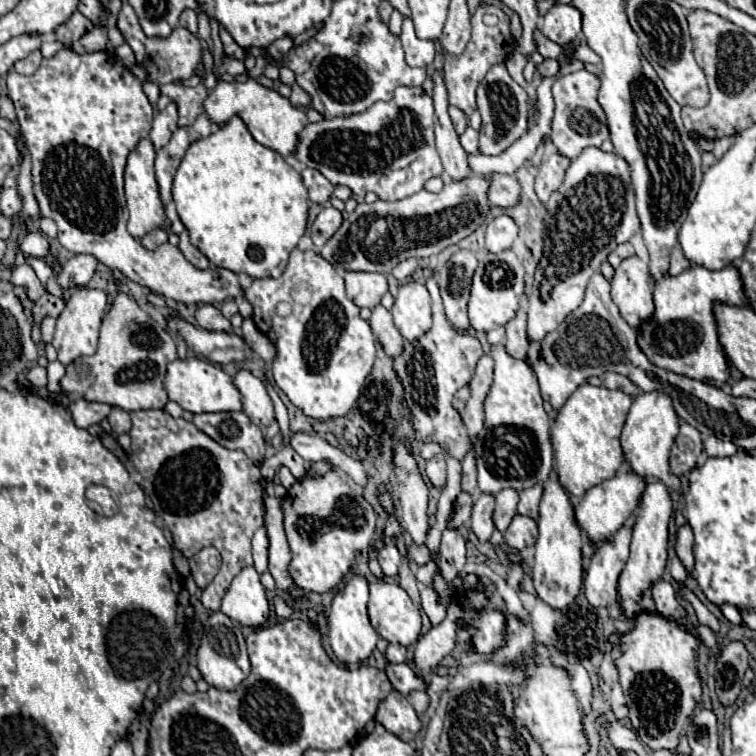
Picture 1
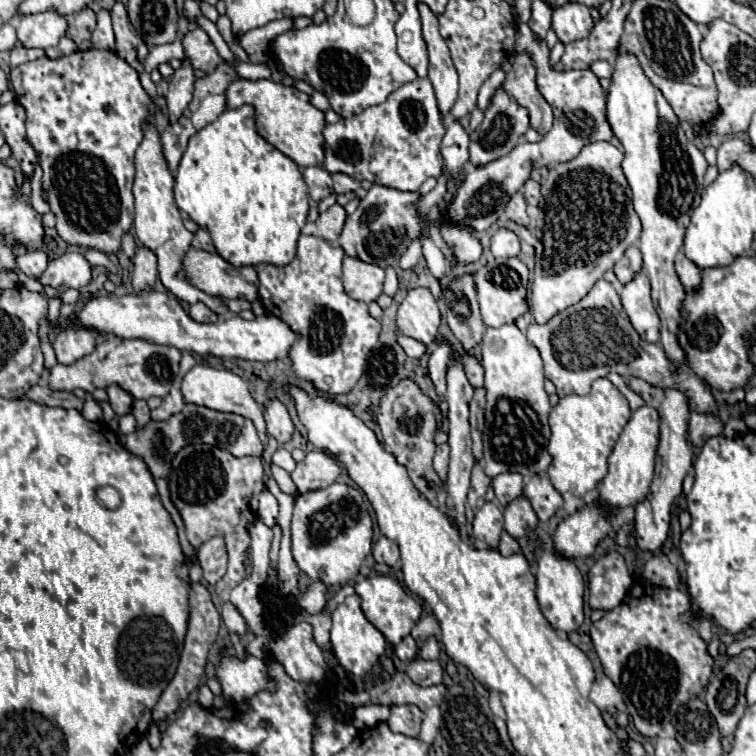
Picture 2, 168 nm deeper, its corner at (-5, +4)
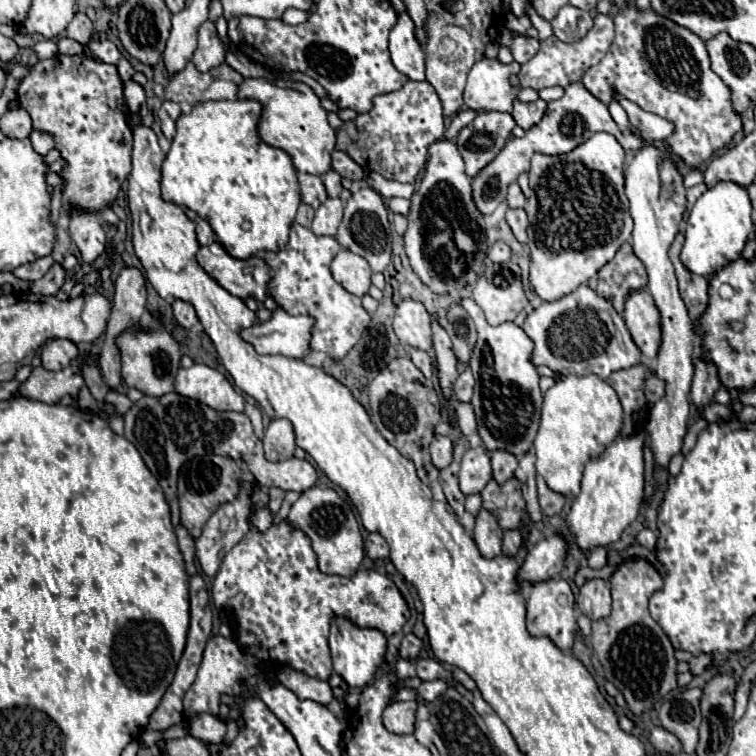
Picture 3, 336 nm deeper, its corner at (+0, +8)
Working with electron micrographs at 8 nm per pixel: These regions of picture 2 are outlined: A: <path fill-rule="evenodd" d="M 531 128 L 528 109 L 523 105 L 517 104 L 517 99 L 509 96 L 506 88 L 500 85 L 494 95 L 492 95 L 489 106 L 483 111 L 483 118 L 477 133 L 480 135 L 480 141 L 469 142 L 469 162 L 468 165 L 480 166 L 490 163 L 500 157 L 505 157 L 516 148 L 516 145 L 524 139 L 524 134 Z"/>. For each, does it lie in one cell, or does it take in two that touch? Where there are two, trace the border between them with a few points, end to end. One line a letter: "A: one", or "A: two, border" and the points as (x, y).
A: one

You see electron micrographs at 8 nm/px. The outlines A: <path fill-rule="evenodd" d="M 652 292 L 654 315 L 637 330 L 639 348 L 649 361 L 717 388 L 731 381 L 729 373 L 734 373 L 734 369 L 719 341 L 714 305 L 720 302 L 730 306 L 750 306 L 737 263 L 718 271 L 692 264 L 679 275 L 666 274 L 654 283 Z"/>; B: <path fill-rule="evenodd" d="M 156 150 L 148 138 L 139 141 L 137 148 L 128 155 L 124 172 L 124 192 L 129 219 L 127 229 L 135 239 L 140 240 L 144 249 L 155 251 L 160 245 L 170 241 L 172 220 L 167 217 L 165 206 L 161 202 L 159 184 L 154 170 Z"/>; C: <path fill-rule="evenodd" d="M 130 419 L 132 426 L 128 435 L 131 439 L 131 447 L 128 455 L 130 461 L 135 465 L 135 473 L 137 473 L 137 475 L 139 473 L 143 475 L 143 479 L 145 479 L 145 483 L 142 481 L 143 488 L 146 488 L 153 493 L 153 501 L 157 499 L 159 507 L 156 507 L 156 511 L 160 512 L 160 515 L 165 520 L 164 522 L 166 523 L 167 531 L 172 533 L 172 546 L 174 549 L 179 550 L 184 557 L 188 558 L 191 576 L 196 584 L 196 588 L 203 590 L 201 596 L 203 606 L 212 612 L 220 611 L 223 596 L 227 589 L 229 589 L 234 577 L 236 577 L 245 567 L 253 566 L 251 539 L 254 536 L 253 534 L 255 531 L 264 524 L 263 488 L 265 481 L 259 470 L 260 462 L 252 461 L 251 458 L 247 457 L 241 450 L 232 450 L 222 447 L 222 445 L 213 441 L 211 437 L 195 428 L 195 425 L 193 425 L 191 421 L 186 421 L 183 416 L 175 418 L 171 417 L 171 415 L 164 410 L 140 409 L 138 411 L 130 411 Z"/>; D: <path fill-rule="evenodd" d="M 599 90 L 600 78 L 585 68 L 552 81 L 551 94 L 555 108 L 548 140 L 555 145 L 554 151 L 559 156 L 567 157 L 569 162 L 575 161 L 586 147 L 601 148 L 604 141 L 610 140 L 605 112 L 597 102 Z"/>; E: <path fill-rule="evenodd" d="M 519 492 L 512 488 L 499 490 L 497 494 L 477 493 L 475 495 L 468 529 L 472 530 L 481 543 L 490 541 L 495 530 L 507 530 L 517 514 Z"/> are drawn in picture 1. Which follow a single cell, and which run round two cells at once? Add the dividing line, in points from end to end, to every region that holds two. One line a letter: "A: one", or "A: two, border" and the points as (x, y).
A: one
B: two, border (170, 233), (166, 229), (156, 228), (139, 239)
C: two, border (188, 558), (201, 548), (210, 545), (220, 554), (221, 561), (217, 574), (203, 590)
D: one
E: two, border (494, 496), (492, 521), (496, 529)

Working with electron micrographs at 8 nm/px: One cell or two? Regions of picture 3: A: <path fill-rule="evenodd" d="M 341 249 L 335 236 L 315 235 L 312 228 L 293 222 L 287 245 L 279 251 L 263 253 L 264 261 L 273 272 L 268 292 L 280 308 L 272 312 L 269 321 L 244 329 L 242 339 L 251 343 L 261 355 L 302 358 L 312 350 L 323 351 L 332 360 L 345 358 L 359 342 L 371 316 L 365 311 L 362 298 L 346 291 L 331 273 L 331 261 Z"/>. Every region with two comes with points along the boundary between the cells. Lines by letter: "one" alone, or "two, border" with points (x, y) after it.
A: two, border (280, 308), (290, 314), (308, 314), (314, 319), (309, 342), (309, 346), (312, 349)

